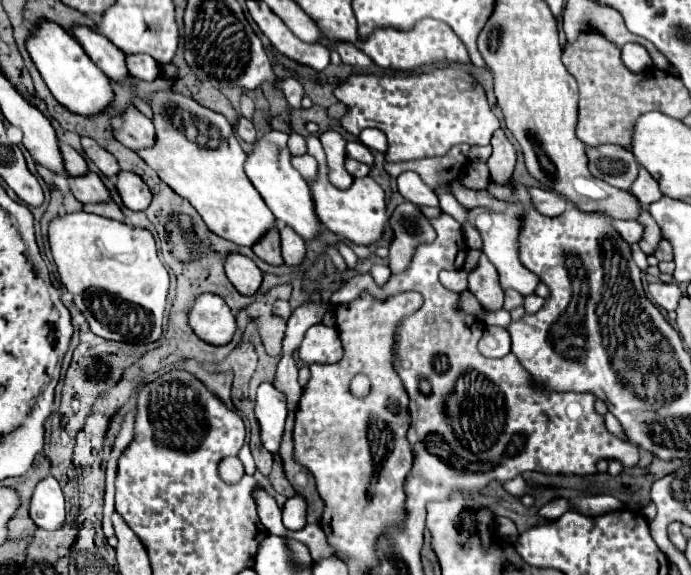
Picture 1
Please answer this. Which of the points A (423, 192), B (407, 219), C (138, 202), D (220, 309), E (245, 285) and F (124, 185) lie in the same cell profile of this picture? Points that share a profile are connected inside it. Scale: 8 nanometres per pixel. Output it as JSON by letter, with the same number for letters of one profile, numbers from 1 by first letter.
{"A":1,"B":2,"C":3,"D":4,"E":5,"F":3}

